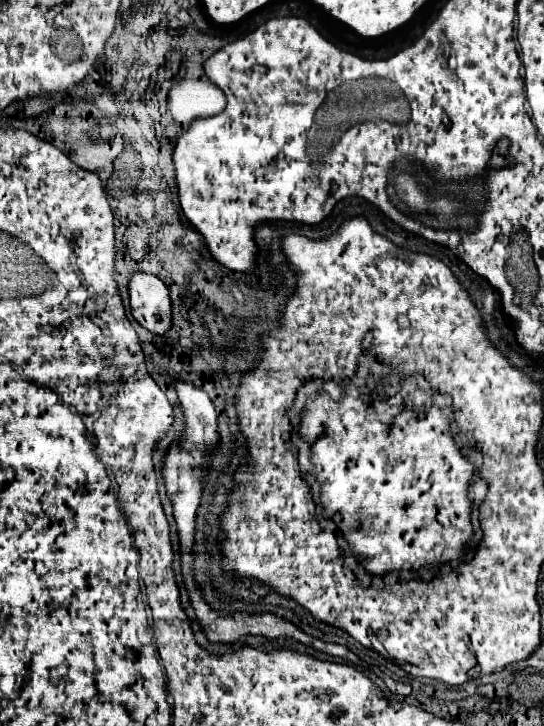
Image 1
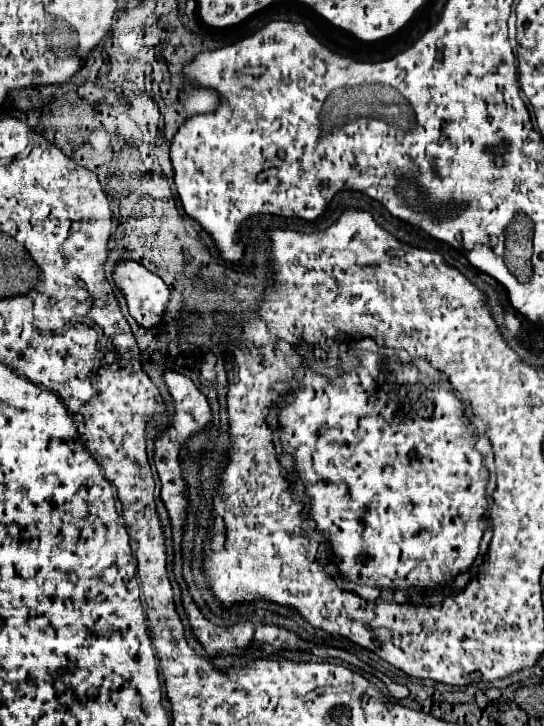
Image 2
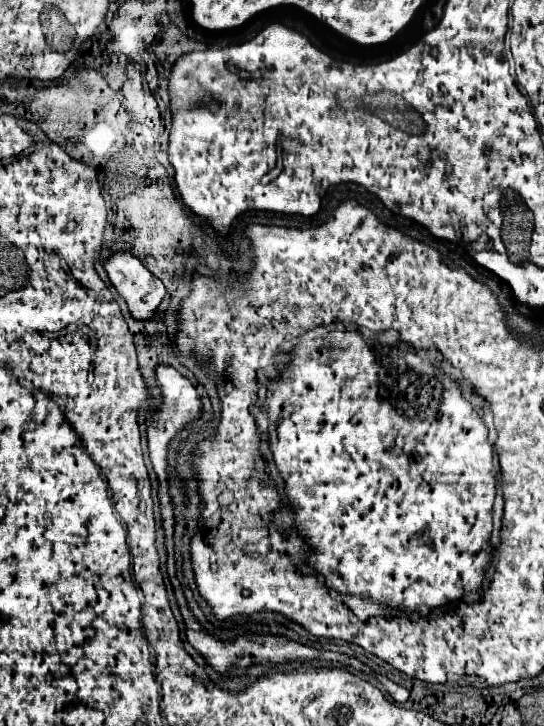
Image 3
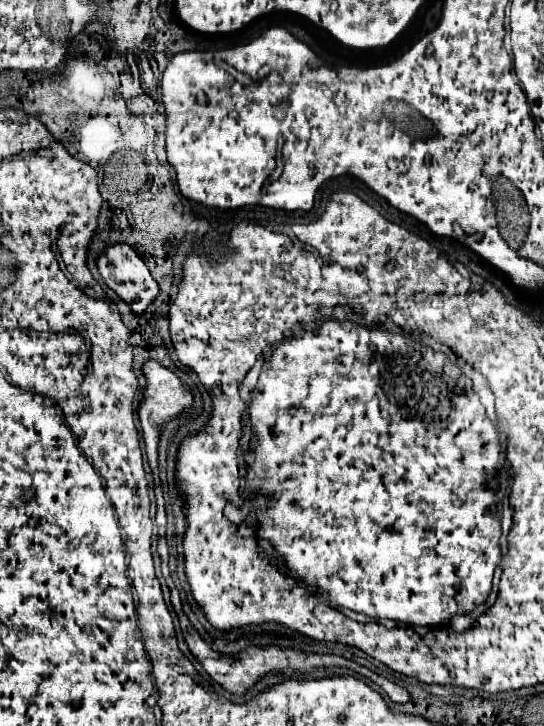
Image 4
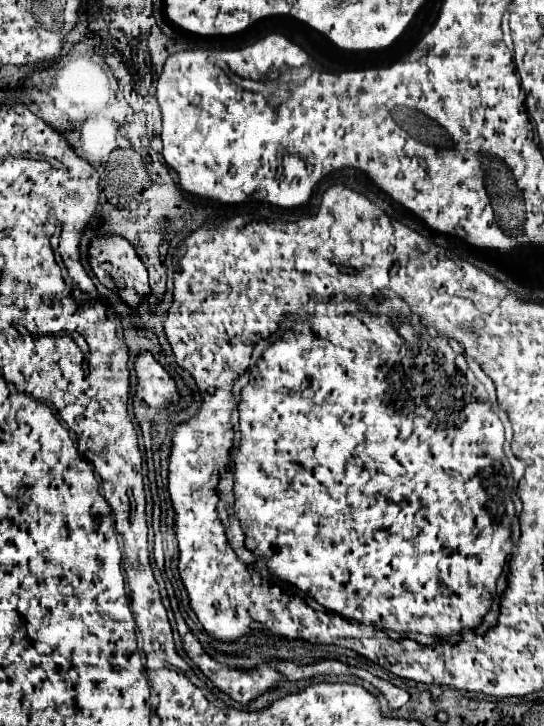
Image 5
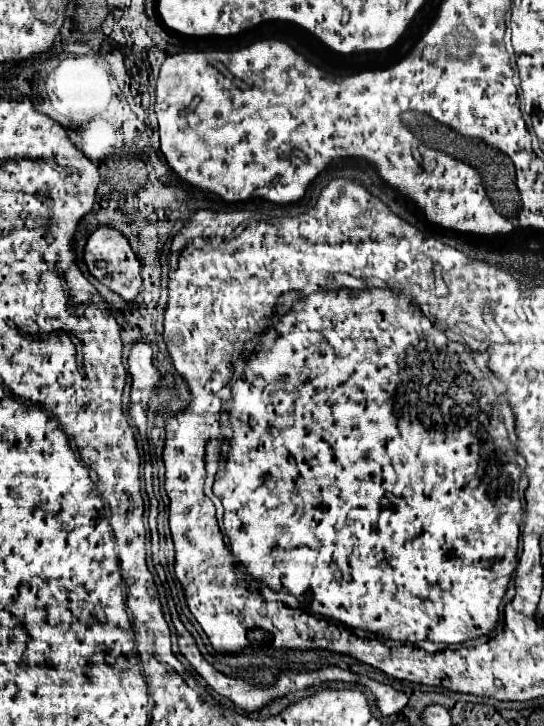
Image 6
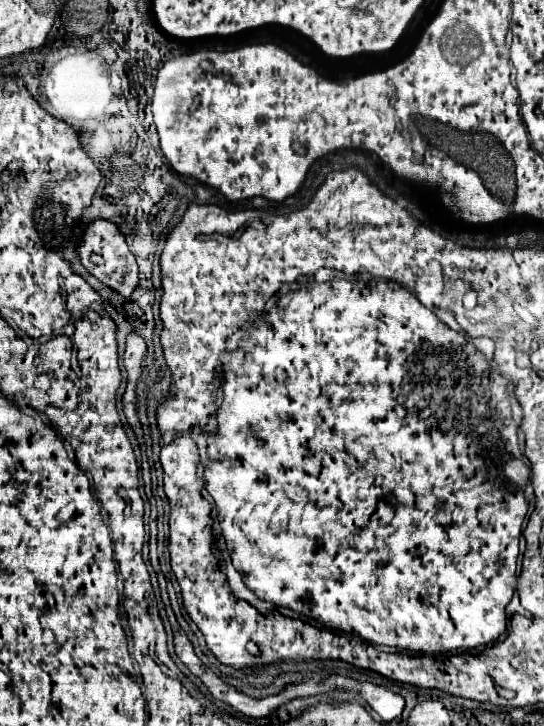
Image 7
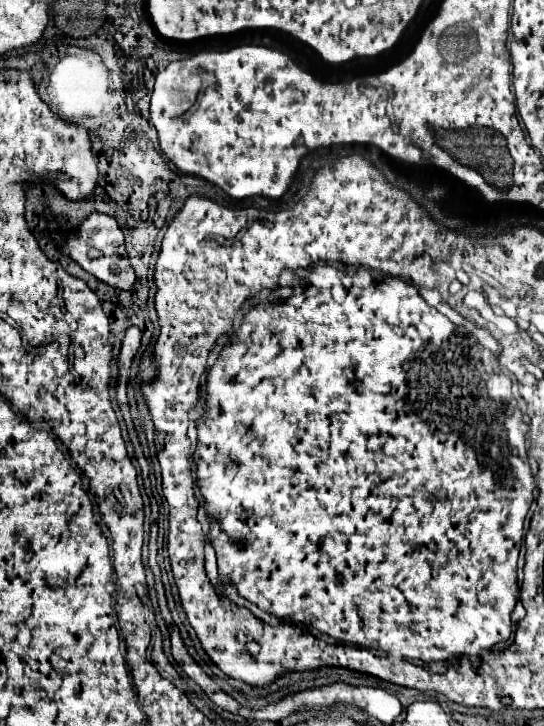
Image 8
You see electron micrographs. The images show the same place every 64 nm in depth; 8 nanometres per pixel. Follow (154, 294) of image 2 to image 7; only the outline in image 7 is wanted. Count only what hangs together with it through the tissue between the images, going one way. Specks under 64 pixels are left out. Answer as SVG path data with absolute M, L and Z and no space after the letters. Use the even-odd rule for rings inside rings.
M94 220L86 226L82 242L76 246L76 252L80 256L82 266L96 276L102 284L110 286L112 290L120 292L122 296L130 296L134 288L138 286L138 266L134 256L130 254L124 234L118 230L118 226L110 220Z

